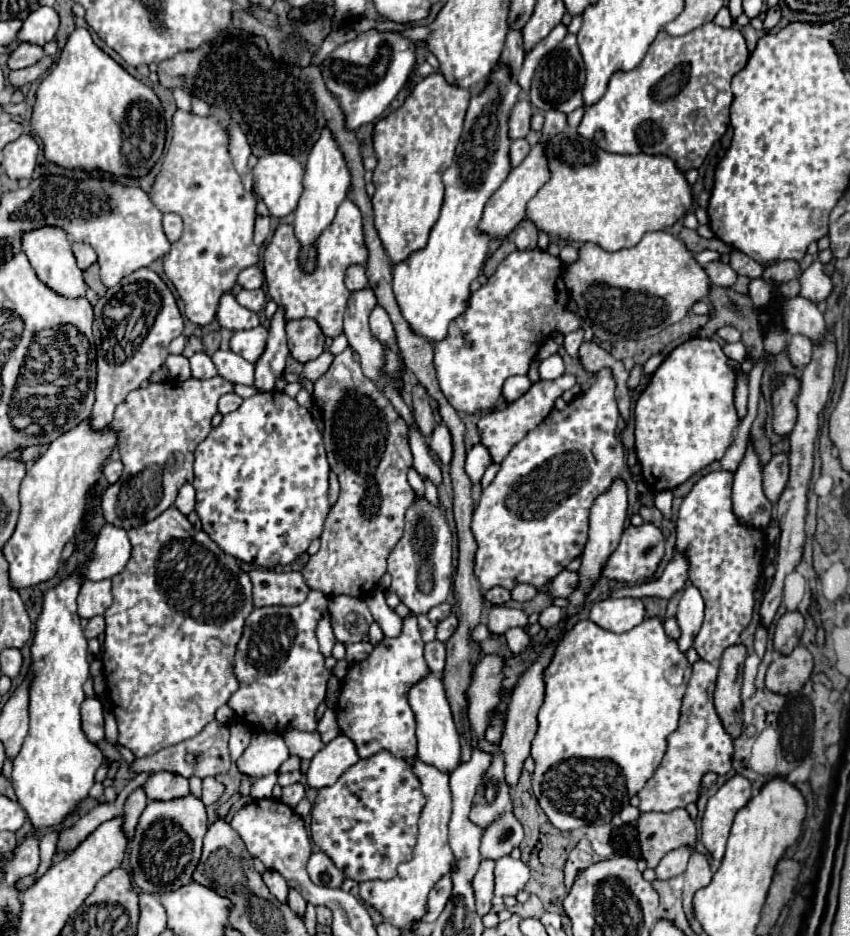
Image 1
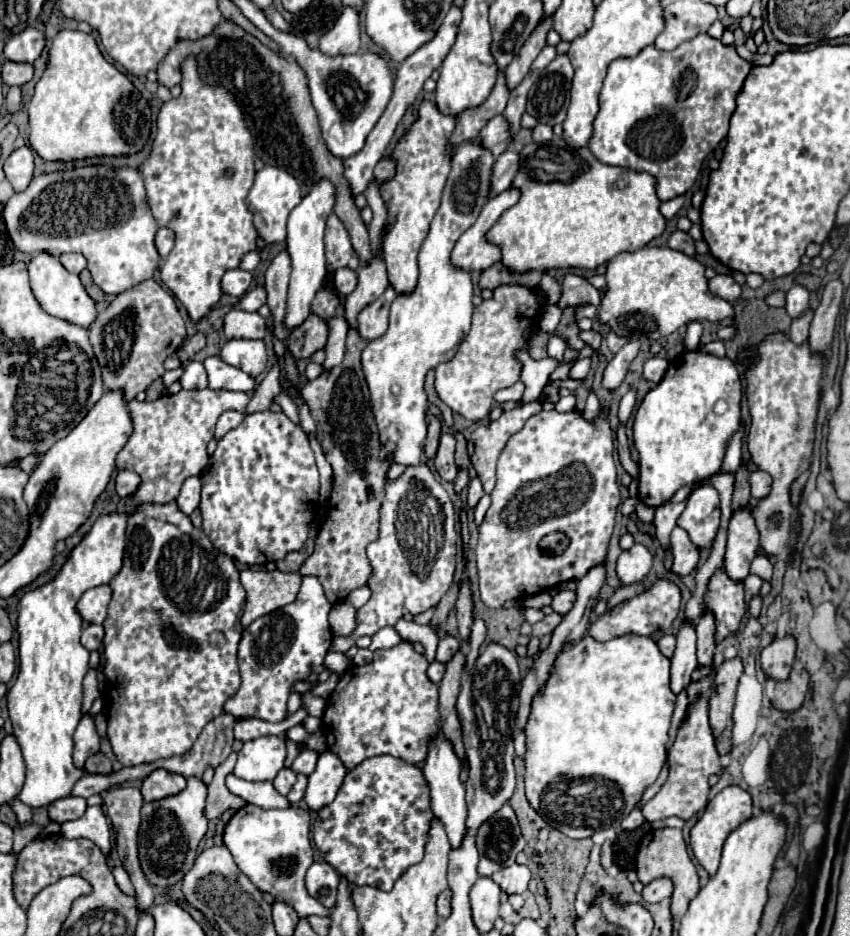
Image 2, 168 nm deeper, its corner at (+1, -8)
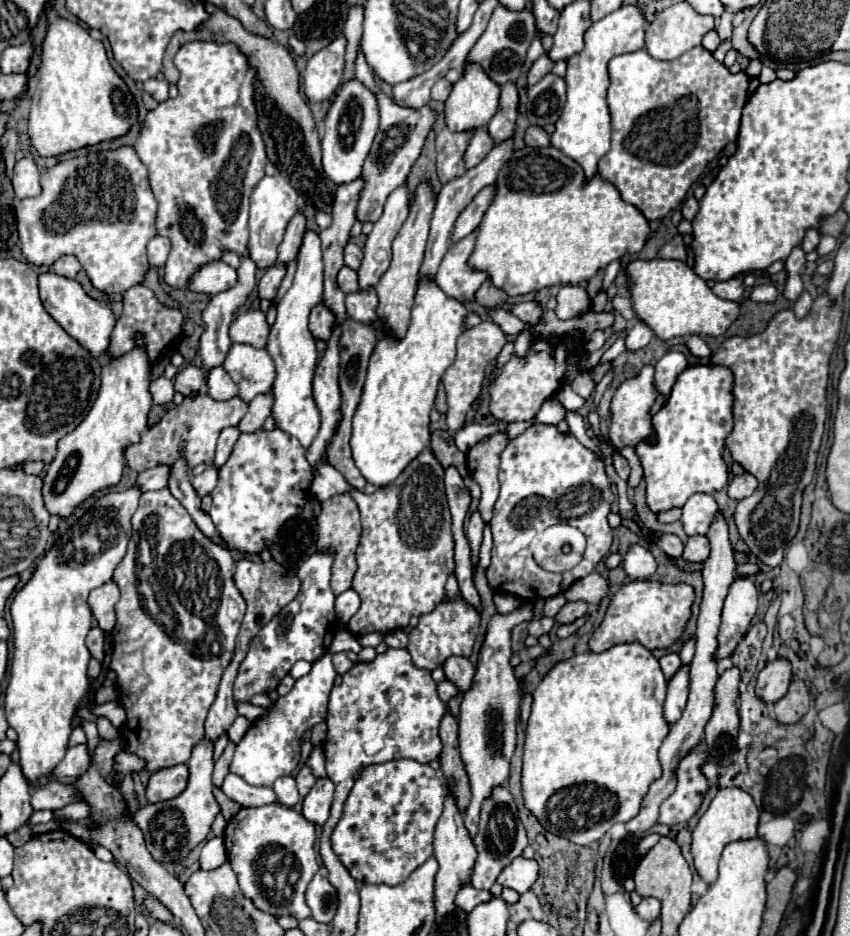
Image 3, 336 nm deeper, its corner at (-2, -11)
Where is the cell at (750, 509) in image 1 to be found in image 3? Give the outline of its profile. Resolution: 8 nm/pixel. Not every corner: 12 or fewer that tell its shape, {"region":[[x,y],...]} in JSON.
{"region":[[755,581],[729,585],[719,627],[719,659],[735,651],[757,611]]}

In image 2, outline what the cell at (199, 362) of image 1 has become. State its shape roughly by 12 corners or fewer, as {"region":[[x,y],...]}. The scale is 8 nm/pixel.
{"region":[[192,360],[184,366],[180,384],[184,390],[208,386],[202,362]]}

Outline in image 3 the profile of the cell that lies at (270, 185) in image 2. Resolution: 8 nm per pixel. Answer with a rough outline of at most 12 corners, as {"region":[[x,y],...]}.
{"region":[[265,175],[251,195],[249,255],[271,267],[297,191]]}

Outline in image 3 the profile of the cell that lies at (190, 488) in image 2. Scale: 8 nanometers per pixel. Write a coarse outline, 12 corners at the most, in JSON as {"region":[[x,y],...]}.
{"region":[[209,467],[191,479],[199,497],[209,495],[217,483],[217,469]]}

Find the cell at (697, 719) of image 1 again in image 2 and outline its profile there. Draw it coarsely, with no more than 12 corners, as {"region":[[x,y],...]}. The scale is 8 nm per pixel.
{"region":[[708,698],[688,708],[670,776],[642,808],[648,822],[688,820],[722,772]]}

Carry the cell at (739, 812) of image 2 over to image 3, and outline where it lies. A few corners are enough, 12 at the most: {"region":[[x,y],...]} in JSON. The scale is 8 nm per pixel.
{"region":[[721,789],[695,825],[691,853],[705,883],[723,847],[755,837],[759,809],[747,791]]}

